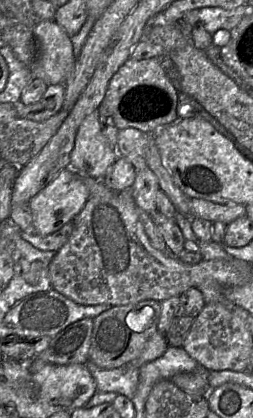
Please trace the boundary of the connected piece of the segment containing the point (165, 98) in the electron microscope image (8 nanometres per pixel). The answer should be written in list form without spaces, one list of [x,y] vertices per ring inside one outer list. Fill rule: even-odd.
[[[157,58],[128,59],[111,78],[103,101],[119,130],[132,127],[144,133],[153,133],[179,118],[178,91]]]

